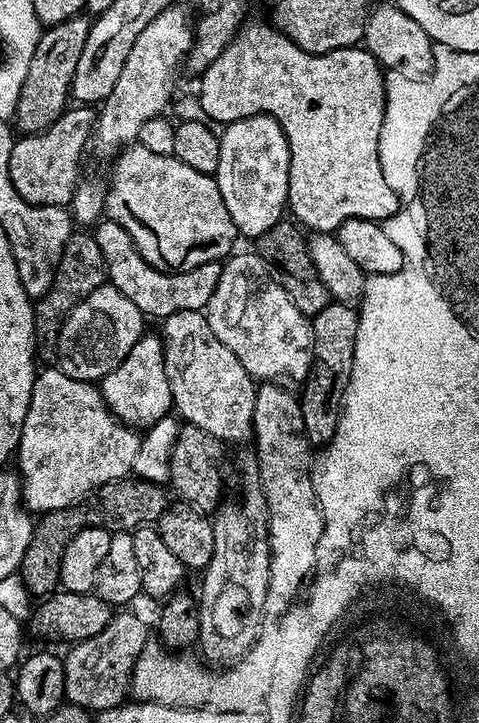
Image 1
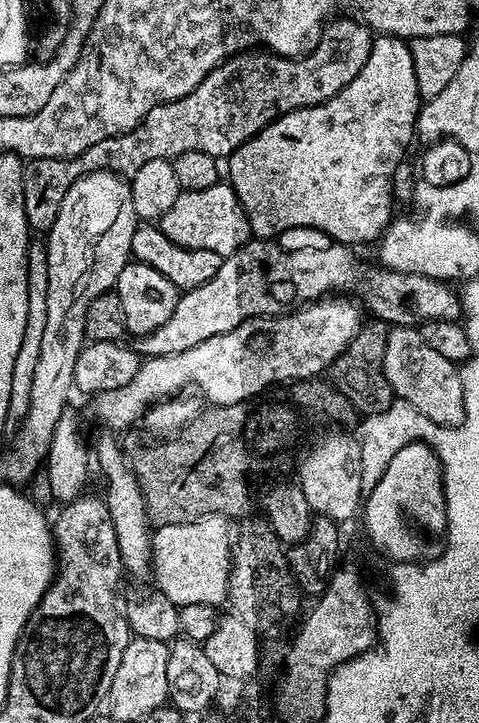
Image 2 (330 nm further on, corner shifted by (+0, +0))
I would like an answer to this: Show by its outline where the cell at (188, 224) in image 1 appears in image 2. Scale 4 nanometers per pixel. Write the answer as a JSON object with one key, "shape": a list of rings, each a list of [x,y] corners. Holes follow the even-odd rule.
{"shape":[[[228,182],[215,184],[206,190],[181,191],[170,210],[166,210],[166,214],[160,217],[158,225],[166,237],[178,247],[212,250],[222,257],[233,256],[252,236],[246,210]]]}

